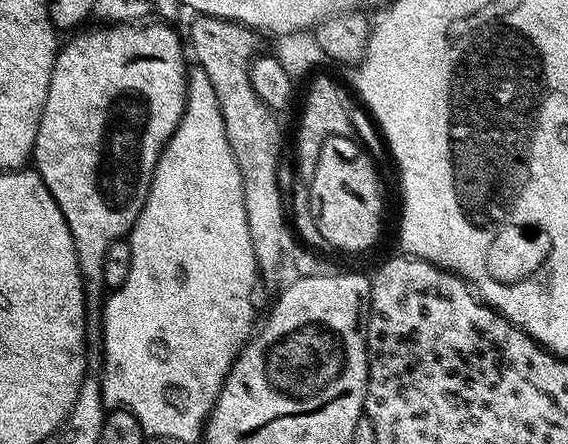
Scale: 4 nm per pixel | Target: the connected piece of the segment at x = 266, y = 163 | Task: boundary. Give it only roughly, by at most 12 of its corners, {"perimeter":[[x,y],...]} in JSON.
{"perimeter":[[199,16],[209,74],[264,273],[283,260],[280,117],[251,81],[260,33]]}

